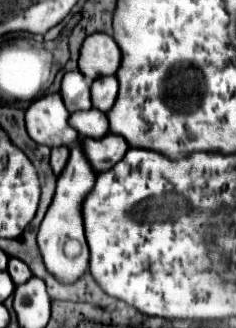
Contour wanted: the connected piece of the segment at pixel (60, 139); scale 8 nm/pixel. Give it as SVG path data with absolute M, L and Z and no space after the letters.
M59 93L43 95L35 99L25 113L29 137L35 143L47 147L59 147L59 145L71 147L73 143L77 143L79 135L67 123L67 119L69 119L69 111L65 109Z

